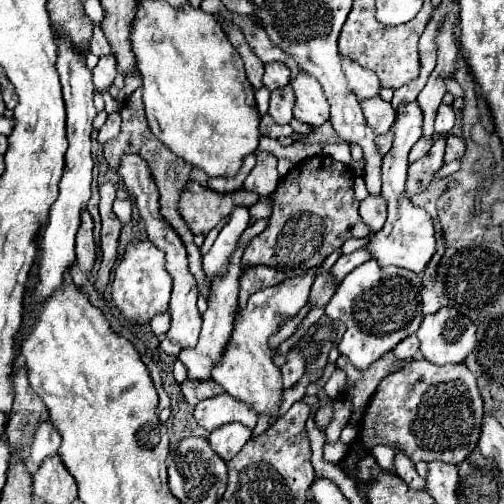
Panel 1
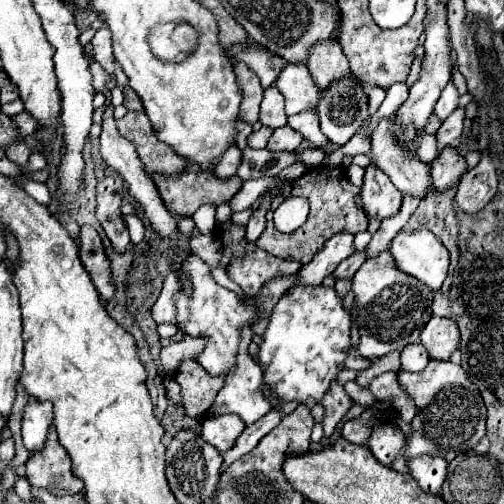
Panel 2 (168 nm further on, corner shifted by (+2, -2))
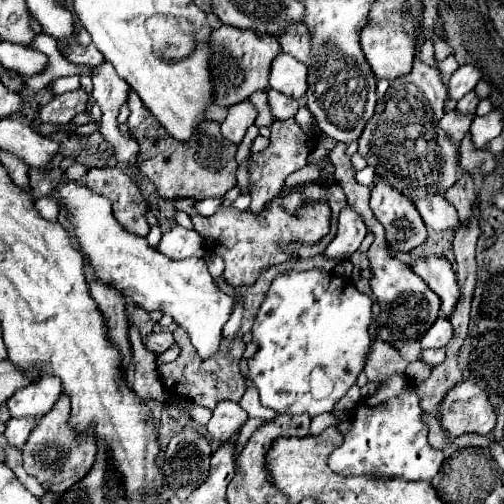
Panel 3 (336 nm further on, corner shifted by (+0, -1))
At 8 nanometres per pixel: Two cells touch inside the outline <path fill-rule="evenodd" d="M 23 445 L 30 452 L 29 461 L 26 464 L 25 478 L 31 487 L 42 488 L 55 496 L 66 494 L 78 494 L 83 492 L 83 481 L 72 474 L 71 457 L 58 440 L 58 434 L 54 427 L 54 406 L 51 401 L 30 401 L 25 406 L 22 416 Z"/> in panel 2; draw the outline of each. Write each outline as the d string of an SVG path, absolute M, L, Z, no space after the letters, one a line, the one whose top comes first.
M30 401L22 416L23 445L30 453L45 446L49 430L54 425L54 406L51 401Z
M54 425L49 430L49 437L45 446L38 452L30 453L29 461L26 464L25 478L27 478L31 487L42 488L55 496L66 496L66 494L78 494L83 492L83 481L72 474L71 457L58 440L58 434Z

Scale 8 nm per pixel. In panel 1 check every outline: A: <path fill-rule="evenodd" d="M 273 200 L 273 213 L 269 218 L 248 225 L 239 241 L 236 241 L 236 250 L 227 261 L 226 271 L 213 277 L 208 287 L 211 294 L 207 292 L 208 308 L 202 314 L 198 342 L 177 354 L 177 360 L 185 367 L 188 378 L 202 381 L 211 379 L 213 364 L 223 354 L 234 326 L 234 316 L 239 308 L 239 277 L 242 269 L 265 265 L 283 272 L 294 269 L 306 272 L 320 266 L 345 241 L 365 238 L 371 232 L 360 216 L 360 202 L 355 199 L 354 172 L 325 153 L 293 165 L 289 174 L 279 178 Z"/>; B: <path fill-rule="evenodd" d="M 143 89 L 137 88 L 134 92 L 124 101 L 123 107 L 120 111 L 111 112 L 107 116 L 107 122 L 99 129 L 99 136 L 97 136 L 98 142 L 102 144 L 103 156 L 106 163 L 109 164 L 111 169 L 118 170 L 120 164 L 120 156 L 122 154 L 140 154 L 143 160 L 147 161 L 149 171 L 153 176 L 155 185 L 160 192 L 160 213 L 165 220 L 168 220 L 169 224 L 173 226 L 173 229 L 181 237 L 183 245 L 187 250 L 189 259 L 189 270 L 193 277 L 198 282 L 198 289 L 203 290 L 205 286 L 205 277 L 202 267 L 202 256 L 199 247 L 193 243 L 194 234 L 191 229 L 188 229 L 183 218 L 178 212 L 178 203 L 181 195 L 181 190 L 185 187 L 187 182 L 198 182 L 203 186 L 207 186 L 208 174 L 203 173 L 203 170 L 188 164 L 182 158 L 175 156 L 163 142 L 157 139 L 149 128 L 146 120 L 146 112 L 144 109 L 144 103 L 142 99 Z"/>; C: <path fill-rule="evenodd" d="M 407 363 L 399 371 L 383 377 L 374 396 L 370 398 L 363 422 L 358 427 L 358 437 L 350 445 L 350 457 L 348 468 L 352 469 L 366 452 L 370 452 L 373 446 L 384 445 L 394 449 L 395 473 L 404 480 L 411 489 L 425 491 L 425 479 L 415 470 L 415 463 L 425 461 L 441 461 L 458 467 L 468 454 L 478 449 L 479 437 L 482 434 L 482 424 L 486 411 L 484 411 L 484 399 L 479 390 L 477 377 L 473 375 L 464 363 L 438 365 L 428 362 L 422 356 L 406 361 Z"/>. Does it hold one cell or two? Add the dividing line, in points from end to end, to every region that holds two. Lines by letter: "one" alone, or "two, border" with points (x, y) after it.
A: two, border (269, 218), (267, 226), (245, 247), (241, 257), (240, 266), (242, 268)
B: two, border (120, 111), (121, 122), (118, 133), (102, 145)
C: two, border (392, 447), (395, 445), (414, 463)

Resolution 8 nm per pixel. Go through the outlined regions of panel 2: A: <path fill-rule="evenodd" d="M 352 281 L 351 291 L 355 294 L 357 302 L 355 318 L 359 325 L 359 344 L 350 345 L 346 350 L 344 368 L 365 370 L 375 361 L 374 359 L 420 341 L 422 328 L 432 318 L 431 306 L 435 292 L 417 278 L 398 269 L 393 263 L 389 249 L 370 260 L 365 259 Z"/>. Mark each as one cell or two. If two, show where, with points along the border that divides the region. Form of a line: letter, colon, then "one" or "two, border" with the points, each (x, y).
A: two, border (346, 355), (352, 350), (363, 357), (373, 360)

